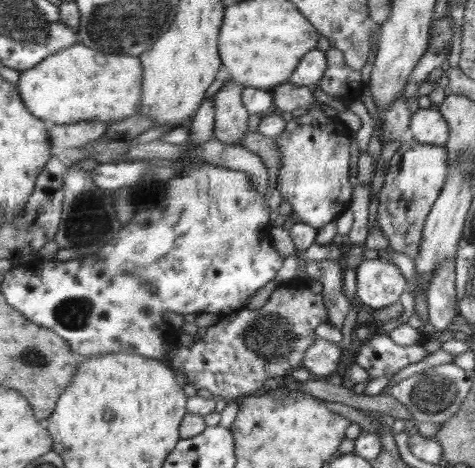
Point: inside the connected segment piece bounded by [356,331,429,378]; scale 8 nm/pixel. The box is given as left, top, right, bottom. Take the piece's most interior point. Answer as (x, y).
(380, 356)

